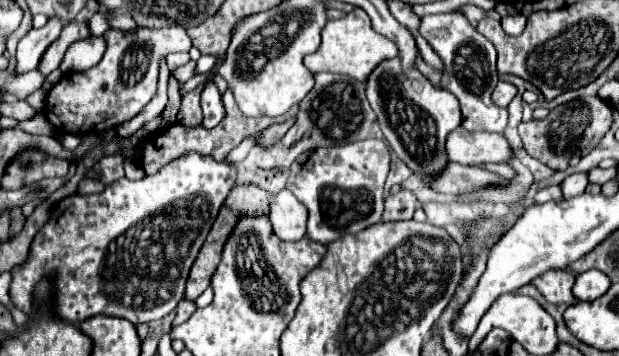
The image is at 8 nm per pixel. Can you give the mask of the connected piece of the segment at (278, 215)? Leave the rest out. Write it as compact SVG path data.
M284 189L270 197L270 221L274 233L282 241L298 241L306 235L308 211L288 189Z

